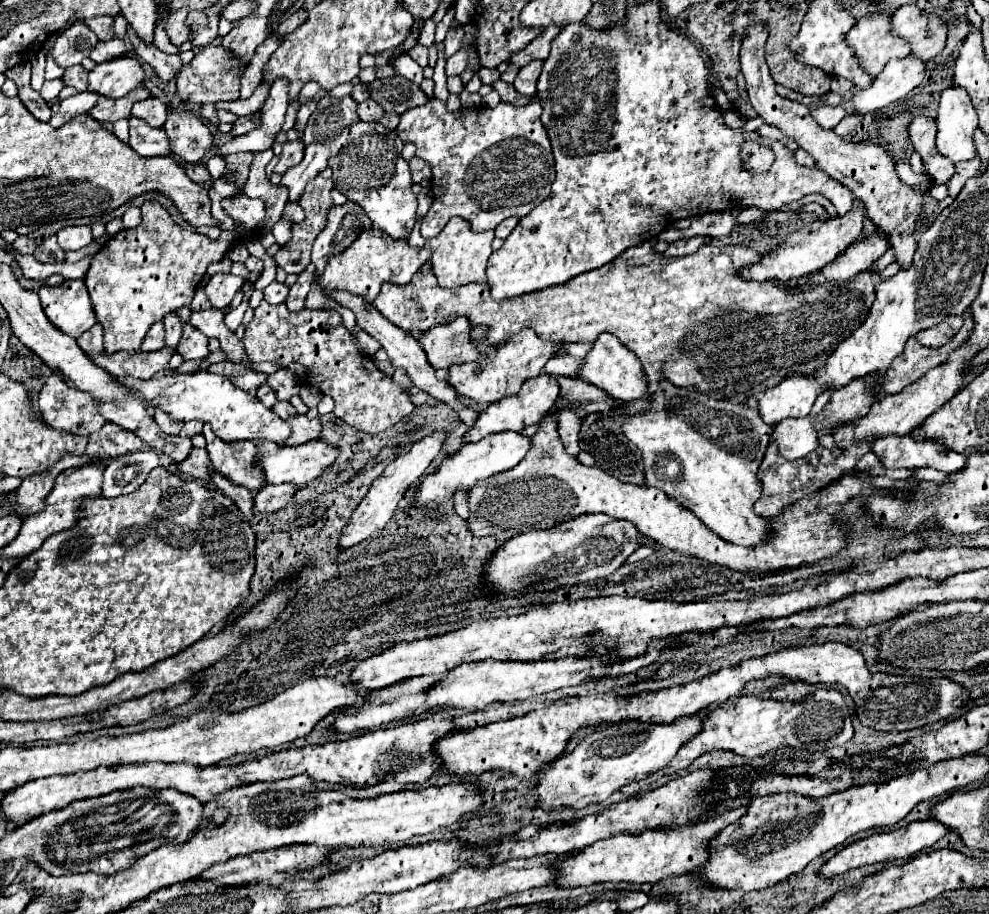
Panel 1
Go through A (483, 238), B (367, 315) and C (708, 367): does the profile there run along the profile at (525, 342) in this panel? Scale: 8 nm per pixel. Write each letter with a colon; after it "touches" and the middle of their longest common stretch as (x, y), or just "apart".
A: apart
B: touches (451, 386)
C: touches (523, 331)

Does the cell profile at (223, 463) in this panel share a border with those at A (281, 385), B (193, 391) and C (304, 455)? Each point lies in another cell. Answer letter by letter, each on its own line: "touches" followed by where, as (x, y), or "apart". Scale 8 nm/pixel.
A: apart
B: touches (226, 440)
C: touches (256, 461)

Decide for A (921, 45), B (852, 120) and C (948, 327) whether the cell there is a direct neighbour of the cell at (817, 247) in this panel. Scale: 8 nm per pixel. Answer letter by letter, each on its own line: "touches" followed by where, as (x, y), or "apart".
A: apart
B: apart
C: apart

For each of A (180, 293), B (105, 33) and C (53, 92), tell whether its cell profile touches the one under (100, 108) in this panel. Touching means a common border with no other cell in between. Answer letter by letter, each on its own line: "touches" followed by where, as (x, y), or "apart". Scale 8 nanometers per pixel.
A: apart
B: apart
C: apart

